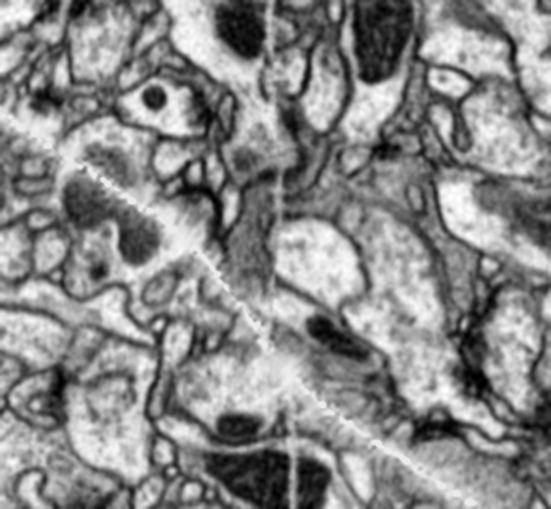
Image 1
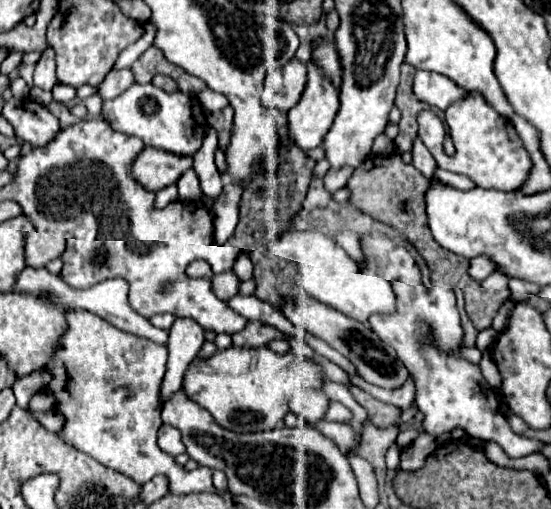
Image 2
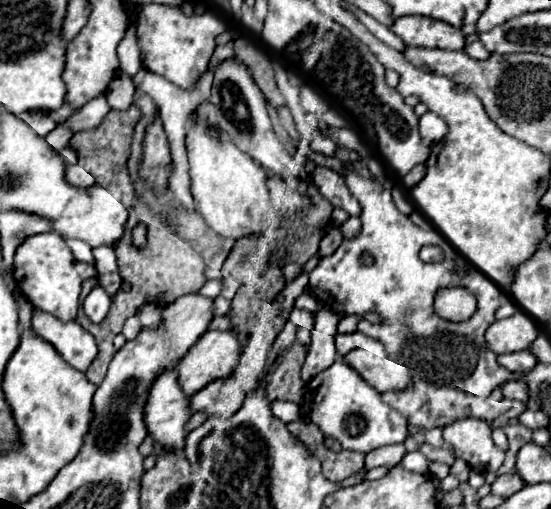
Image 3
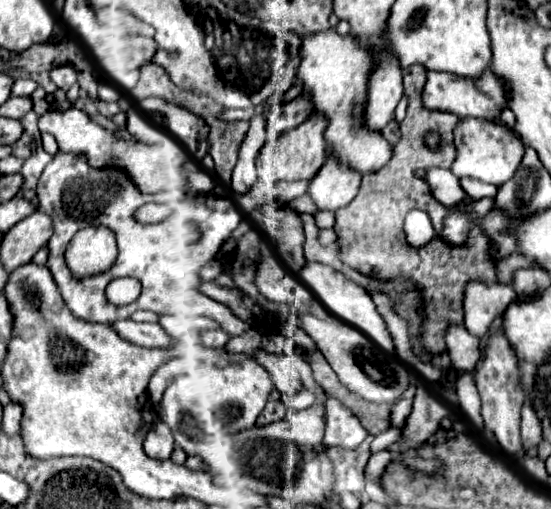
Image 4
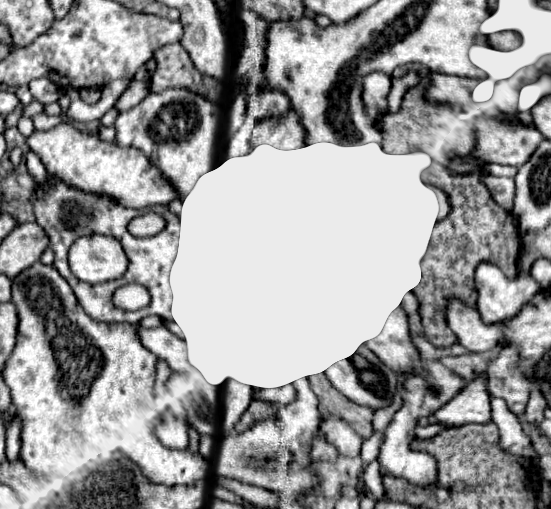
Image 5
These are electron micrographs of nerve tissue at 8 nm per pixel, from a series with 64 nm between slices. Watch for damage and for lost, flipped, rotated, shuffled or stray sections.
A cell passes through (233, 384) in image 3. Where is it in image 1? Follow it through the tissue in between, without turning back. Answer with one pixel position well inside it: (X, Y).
(290, 67)

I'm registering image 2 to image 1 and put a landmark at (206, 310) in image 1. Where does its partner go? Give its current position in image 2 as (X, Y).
(219, 309)

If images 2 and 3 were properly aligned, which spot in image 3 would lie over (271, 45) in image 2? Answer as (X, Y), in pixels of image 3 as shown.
(212, 447)

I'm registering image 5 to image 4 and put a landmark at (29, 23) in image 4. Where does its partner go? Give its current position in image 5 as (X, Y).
(12, 33)

